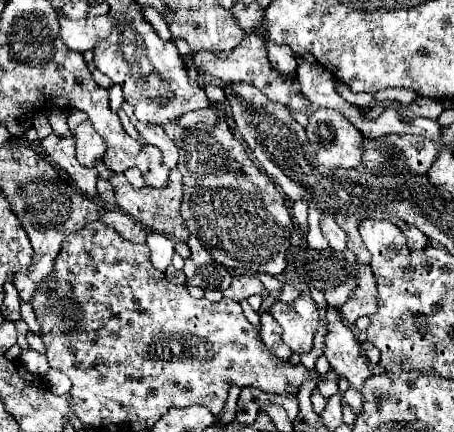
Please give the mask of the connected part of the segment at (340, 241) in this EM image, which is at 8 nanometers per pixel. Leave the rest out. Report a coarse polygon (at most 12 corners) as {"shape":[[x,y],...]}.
{"shape":[[320,223],[334,251],[346,249],[346,233],[336,223]]}

